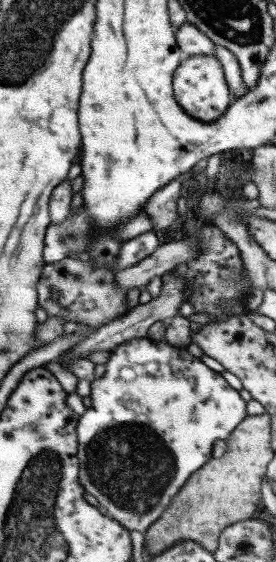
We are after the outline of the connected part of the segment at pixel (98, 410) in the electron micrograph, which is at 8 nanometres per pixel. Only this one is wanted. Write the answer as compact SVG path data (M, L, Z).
M144 337L130 339L125 344L120 344L109 352L109 358L105 363L105 372L97 379L90 382L91 406L82 414L77 425L76 434L76 458L78 459L78 482L84 491L95 497L95 501L107 511L107 515L113 518L126 530L143 533L153 521L164 511L172 497L176 495L181 486L187 481L187 477L199 469L201 465L211 457L211 445L215 439L224 440L233 429L237 427L247 416L246 402L242 401L239 392L231 388L219 372L207 368L201 359L190 355L185 348L174 348L164 340L149 341Z

